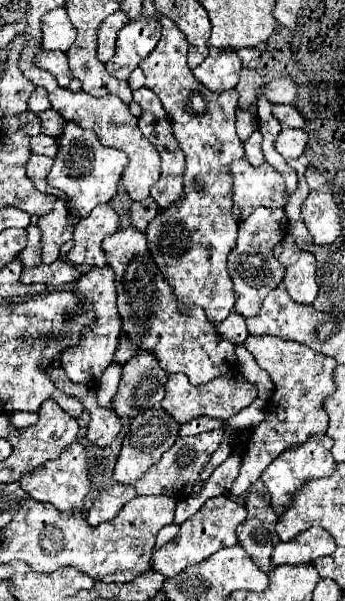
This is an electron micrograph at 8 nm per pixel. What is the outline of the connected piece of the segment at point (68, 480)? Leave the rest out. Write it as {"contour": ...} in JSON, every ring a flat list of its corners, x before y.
{"contour":[[73,442,71,446,67,446,61,452,61,458,49,460,43,466,23,474,19,484,21,484,21,488,25,488,25,492,31,498,41,500,41,502,49,502,61,512,81,512,83,510,83,500,89,494,89,486,91,486,91,480,89,480,89,474,87,474,85,448,77,442]]}

